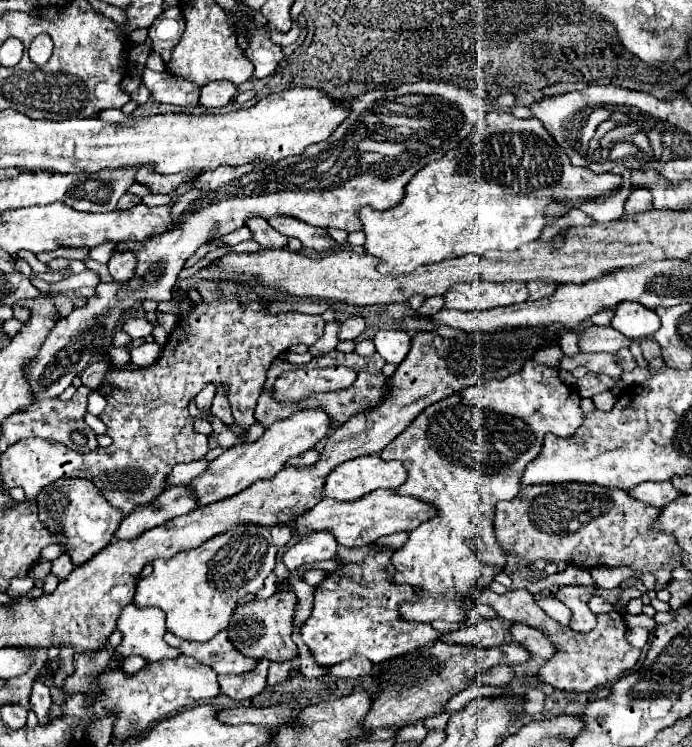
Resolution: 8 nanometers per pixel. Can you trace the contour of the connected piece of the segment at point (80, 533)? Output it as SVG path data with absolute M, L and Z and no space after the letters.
M58 480L40 492L38 518L48 532L64 536L58 544L64 546L74 566L82 566L114 540L114 532L124 520L124 514L112 508L90 480Z

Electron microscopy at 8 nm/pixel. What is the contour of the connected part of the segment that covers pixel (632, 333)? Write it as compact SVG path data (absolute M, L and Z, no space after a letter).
M624 302L616 308L612 328L632 340L642 340L660 328L660 318L654 310L644 308L640 302Z

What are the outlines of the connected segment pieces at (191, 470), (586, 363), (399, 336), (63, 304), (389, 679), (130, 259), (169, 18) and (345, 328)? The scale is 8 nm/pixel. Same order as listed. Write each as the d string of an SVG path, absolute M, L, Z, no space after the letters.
M208 460L178 464L178 466L172 470L172 476L168 478L168 480L170 480L170 486L174 486L174 484L188 484L188 482L192 482L196 476L200 476L206 468L208 468Z
M580 352L576 358L562 358L560 366L564 370L574 370L576 366L584 366L590 372L596 374L608 374L612 378L620 378L622 376L622 368L616 362L616 354L608 354L608 352L596 352L596 354Z
M380 330L374 336L376 352L388 362L398 366L410 352L410 334L402 330Z
M52 292L52 296L54 296L54 304L58 306L58 312L60 312L61 317L66 317L70 312L72 312L72 302L70 302L70 298L68 296L64 296L64 294L60 294L60 292Z
M434 644L430 652L418 650L408 656L400 656L386 664L386 674L382 676L380 690L374 694L374 706L364 718L368 730L382 726L408 726L420 718L436 716L442 712L442 706L468 684L474 682L476 674L492 668L494 664L520 664L530 660L528 652L520 644L508 644L502 648L478 650L478 648L460 648L450 644Z
M124 252L124 254L112 254L108 262L108 270L112 278L120 284L132 280L136 276L136 256L134 252Z
M176 6L166 8L156 18L156 22L148 28L148 38L150 38L150 44L152 44L152 52L160 54L164 64L170 62L170 52L178 44L182 32L184 32L184 16Z
M354 316L354 318L350 318L350 320L346 320L346 322L340 324L338 340L354 340L362 332L364 332L364 318Z

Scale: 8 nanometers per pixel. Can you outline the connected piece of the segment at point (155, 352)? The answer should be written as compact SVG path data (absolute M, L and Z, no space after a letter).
M145 342L139 347L129 351L131 362L137 367L148 366L160 357L161 347L157 343Z

